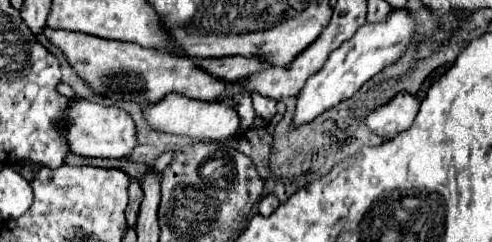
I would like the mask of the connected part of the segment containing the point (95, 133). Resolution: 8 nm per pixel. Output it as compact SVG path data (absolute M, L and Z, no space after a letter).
M78 99L78 103L70 107L66 119L68 119L66 139L76 155L98 157L98 159L128 159L128 155L134 151L138 143L134 121L120 107L108 107L102 103Z

